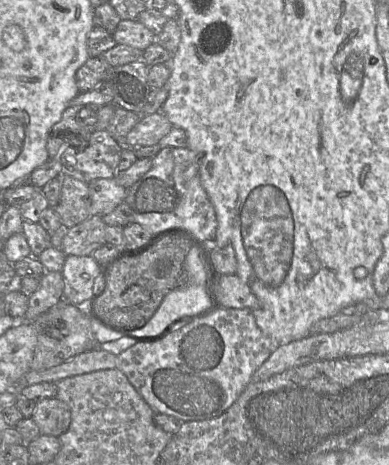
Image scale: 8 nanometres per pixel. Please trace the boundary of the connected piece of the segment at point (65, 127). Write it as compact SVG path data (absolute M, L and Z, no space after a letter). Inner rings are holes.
M84 105L67 107L60 119L51 129L47 139L47 151L50 159L58 158L62 147L70 147L76 152L84 151L90 145L90 138L94 131L78 117Z

